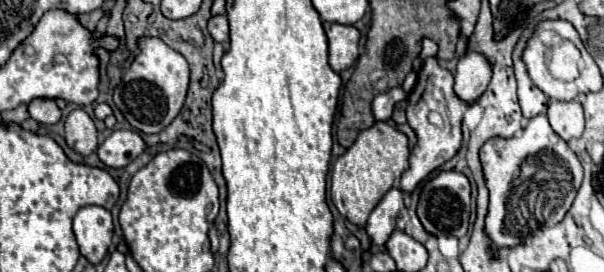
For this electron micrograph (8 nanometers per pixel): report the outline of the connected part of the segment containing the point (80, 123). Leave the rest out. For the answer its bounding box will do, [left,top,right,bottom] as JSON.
[66,109,96,155]

